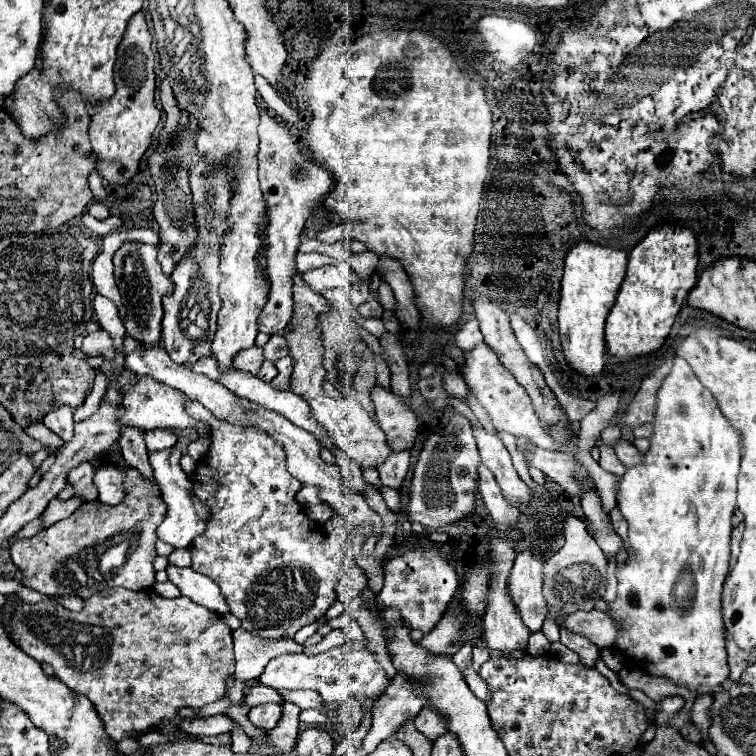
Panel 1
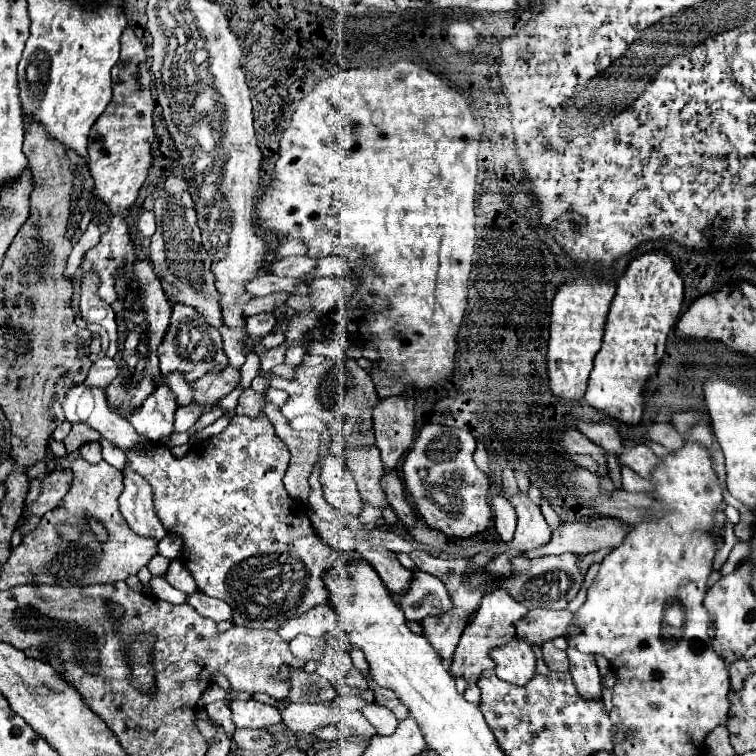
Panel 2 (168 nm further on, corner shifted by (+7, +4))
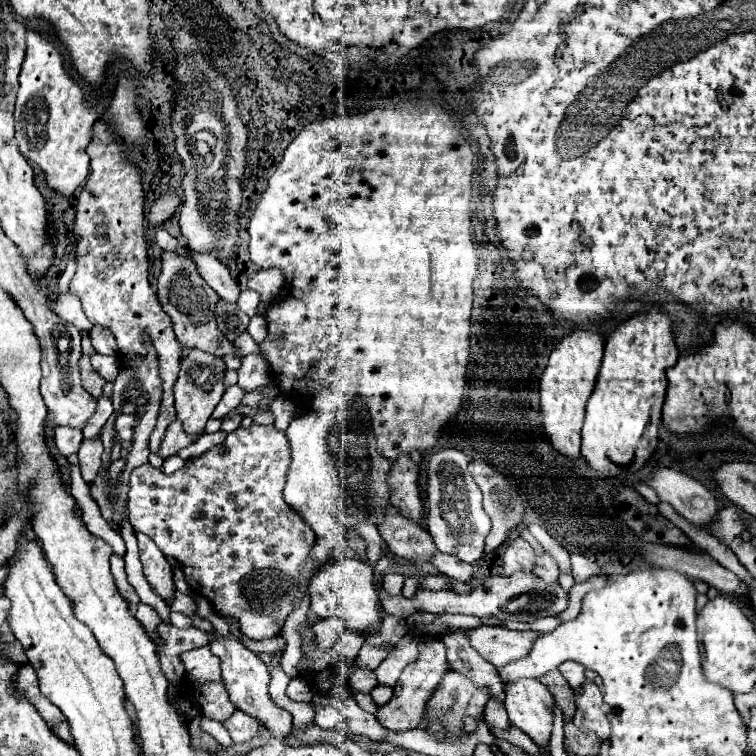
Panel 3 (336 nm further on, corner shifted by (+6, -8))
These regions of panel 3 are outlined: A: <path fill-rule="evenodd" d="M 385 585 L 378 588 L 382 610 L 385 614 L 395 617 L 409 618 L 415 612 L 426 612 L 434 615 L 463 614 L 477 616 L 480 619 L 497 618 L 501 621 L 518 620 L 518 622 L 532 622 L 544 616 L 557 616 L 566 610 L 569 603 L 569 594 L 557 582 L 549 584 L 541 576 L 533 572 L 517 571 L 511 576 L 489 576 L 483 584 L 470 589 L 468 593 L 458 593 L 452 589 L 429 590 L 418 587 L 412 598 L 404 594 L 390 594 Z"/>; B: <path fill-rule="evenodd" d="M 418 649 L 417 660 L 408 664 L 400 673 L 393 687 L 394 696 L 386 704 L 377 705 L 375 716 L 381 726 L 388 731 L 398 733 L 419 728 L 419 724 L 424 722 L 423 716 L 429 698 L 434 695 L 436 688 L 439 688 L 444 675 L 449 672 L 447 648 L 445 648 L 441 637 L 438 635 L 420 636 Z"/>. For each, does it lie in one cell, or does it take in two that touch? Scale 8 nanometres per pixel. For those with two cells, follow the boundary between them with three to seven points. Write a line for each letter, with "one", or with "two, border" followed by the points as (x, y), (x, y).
A: one
B: one

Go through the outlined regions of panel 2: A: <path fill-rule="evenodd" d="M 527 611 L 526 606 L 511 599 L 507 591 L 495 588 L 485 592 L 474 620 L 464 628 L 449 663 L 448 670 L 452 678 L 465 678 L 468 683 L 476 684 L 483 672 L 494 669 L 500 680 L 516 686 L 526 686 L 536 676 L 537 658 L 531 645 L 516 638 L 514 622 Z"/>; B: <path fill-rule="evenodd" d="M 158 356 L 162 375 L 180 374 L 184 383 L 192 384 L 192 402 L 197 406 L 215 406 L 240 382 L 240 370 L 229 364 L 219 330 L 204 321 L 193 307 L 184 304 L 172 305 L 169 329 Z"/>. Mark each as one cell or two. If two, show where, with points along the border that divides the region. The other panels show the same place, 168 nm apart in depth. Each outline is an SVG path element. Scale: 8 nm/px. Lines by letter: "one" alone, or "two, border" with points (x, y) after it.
A: two, border (515, 637), (507, 643), (496, 647), (489, 654), (494, 661), (494, 669)
B: two, border (228, 363), (221, 370), (211, 370), (191, 383)

